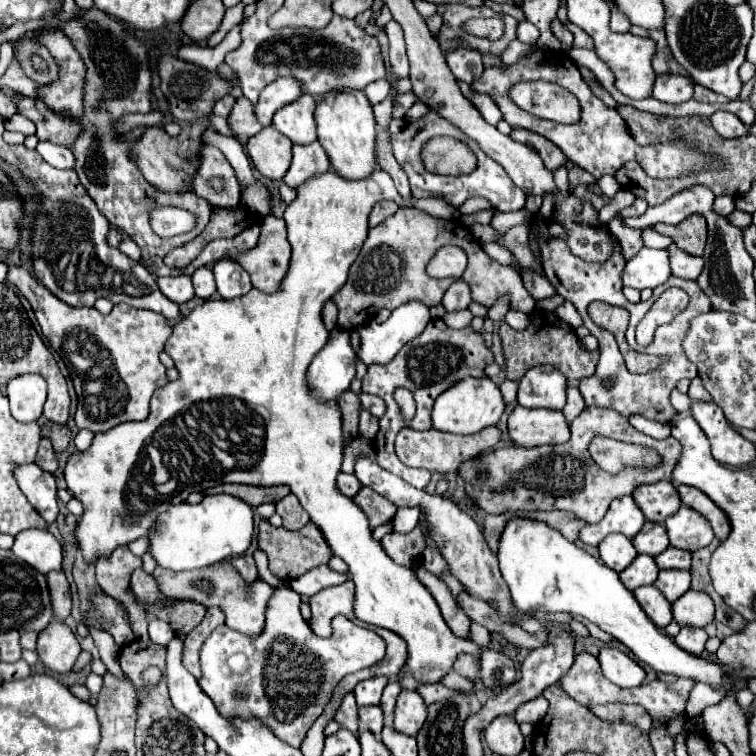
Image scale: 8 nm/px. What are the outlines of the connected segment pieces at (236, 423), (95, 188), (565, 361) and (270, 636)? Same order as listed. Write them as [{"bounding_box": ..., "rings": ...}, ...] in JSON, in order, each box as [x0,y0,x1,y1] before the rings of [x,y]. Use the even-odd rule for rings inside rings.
[{"bounding_box":[64,168,484,690],"rings":[[[376,168],[372,176],[362,180],[344,180],[336,176],[334,170],[322,172],[322,176],[312,176],[308,184],[300,184],[298,194],[284,212],[288,224],[288,240],[292,244],[292,260],[288,276],[282,282],[282,288],[276,294],[264,294],[252,290],[236,300],[206,300],[196,306],[186,318],[182,318],[172,336],[168,338],[164,350],[174,360],[180,378],[168,382],[152,394],[150,416],[144,422],[124,422],[108,432],[98,432],[84,452],[72,452],[64,466],[64,478],[68,490],[82,502],[84,514],[78,518],[74,528],[76,546],[82,550],[86,564],[96,564],[98,558],[108,558],[114,548],[128,544],[140,536],[148,536],[156,516],[166,512],[174,504],[186,502],[188,494],[202,492],[220,482],[236,484],[254,484],[254,486],[290,486],[292,494],[300,500],[304,510],[310,514],[310,520],[320,528],[324,540],[328,542],[334,556],[342,558],[350,568],[350,578],[356,584],[356,616],[374,626],[388,628],[402,636],[408,644],[408,660],[398,676],[402,688],[416,690],[416,686],[426,682],[438,682],[444,674],[452,670],[460,652],[482,654],[484,648],[452,636],[452,630],[444,624],[440,608],[428,588],[418,584],[416,572],[412,568],[396,566],[396,562],[384,552],[382,544],[372,536],[366,514],[360,506],[344,496],[336,488],[336,476],[340,474],[342,456],[346,440],[342,436],[342,418],[336,404],[318,404],[306,384],[306,368],[312,362],[312,356],[326,344],[328,330],[322,324],[322,306],[336,294],[348,276],[348,268],[360,254],[360,248],[368,234],[368,214],[380,200],[394,200],[399,207],[417,208],[431,216],[441,219],[457,219],[458,208],[444,202],[441,198],[406,200],[394,188],[392,178]],[[152,446],[160,452],[162,464],[170,474],[170,480],[164,484],[154,482],[154,464],[150,458]]]},{"bounding_box":[12,8,260,276],"rings":[[[88,8],[88,10],[80,10],[80,16],[72,18],[66,24],[60,24],[56,28],[46,26],[42,30],[36,32],[28,32],[22,34],[20,38],[12,40],[12,48],[14,48],[14,56],[16,60],[20,60],[20,66],[25,74],[36,82],[36,90],[44,88],[48,82],[56,80],[58,76],[58,64],[56,60],[52,60],[50,52],[44,46],[36,44],[36,34],[46,32],[46,30],[60,30],[64,32],[68,38],[72,38],[72,44],[76,50],[80,50],[80,56],[86,64],[86,78],[84,78],[84,116],[74,118],[68,116],[66,112],[56,112],[62,118],[74,120],[80,124],[80,134],[76,138],[76,142],[70,146],[70,150],[74,152],[76,158],[76,166],[74,170],[78,172],[80,182],[84,184],[84,188],[88,190],[88,194],[92,196],[92,200],[96,202],[98,210],[108,218],[108,222],[112,226],[118,226],[120,230],[124,230],[142,250],[142,260],[144,264],[156,274],[156,276],[178,276],[178,274],[194,274],[194,270],[198,270],[200,266],[208,266],[214,264],[222,258],[228,256],[228,260],[232,260],[232,256],[236,256],[238,252],[246,252],[250,248],[256,246],[258,242],[258,234],[260,234],[260,226],[254,228],[246,228],[240,236],[232,238],[232,240],[214,240],[210,242],[202,254],[198,254],[188,266],[184,266],[182,270],[178,268],[168,268],[164,264],[164,256],[178,248],[184,246],[186,242],[194,240],[208,224],[212,206],[206,200],[198,198],[194,192],[188,191],[184,193],[172,192],[156,192],[156,188],[152,188],[144,176],[140,174],[136,162],[130,158],[130,150],[132,150],[132,142],[122,140],[122,136],[118,136],[118,132],[114,130],[116,122],[124,116],[124,114],[132,114],[132,112],[140,112],[146,114],[150,112],[150,84],[152,84],[152,72],[148,66],[148,54],[152,48],[158,48],[164,44],[164,38],[136,38],[134,34],[130,34],[124,26],[122,20],[116,20],[114,16],[108,16],[104,12],[100,12],[98,8]],[[34,53],[40,54],[47,63],[46,72],[36,72],[32,66],[30,58]],[[172,205],[180,208],[186,208],[188,212],[196,212],[196,228],[192,228],[192,232],[184,232],[172,238],[160,238],[152,232],[149,224],[149,210],[152,206]]]},{"bounding_box":[500,310,598,380],"rings":[[[532,310],[530,312],[530,324],[524,330],[514,330],[508,324],[500,324],[500,340],[502,340],[502,352],[504,352],[504,370],[506,370],[506,378],[508,380],[520,380],[526,370],[530,370],[536,364],[552,364],[558,370],[564,372],[564,376],[568,376],[568,380],[580,380],[586,376],[594,374],[596,362],[598,362],[598,350],[596,352],[588,352],[582,348],[574,328],[570,328],[566,322],[562,324],[562,320],[554,314],[554,312],[546,312],[546,310]]]},{"bounding_box":[198,586,386,748],"rings":[[[276,586],[266,608],[266,626],[264,632],[256,638],[244,636],[236,630],[230,630],[226,624],[216,628],[202,646],[202,672],[204,676],[198,680],[202,690],[212,698],[214,706],[222,712],[222,716],[242,716],[260,718],[279,739],[286,744],[298,748],[308,732],[308,728],[316,722],[316,718],[324,712],[334,686],[356,670],[374,666],[386,654],[386,642],[372,630],[360,628],[345,616],[338,615],[332,620],[333,633],[329,638],[316,636],[306,620],[300,614],[300,596],[292,592],[288,586]],[[240,654],[244,664],[234,668],[230,660]]]}]

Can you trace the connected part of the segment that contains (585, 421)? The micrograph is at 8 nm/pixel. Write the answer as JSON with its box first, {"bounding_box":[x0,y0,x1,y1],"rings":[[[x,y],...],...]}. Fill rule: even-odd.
{"bounding_box":[458,406,680,524],"rings":[[[598,406],[584,408],[584,412],[570,422],[570,430],[572,438],[560,446],[504,446],[464,462],[458,468],[458,474],[464,480],[466,496],[488,514],[504,514],[514,510],[566,510],[588,524],[596,524],[604,518],[614,498],[632,494],[640,484],[672,480],[672,470],[680,458],[680,442],[672,436],[666,440],[654,440],[632,428],[618,412]],[[594,436],[608,436],[630,444],[648,446],[660,454],[662,462],[654,466],[650,474],[608,474],[598,468],[588,454],[588,444]]]}

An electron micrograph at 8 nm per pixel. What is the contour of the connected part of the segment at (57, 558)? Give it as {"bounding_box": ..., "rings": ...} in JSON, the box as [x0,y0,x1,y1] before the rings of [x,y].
{"bounding_box":[12,528,62,574],"rings":[[[28,528],[16,534],[12,552],[42,574],[62,570],[62,546],[48,530]]]}

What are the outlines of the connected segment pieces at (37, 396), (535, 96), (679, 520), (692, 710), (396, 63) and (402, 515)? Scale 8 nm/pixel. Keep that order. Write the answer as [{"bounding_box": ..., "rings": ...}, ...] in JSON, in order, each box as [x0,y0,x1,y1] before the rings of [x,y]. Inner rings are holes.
[{"bounding_box":[6,374,46,422],"rings":[[[24,374],[10,380],[6,386],[10,412],[18,422],[32,422],[42,416],[46,400],[46,382],[40,374]]]},{"bounding_box":[508,82,580,124],"rings":[[[518,82],[508,90],[510,100],[524,112],[560,124],[580,120],[580,104],[572,92],[554,82]]]},{"bounding_box":[664,506,714,552],"rings":[[[680,506],[680,510],[664,524],[670,536],[670,544],[676,548],[692,552],[696,548],[704,548],[714,540],[714,532],[708,520],[704,520],[704,516],[688,506]]]},{"bounding_box":[686,684,724,718],"rings":[[[696,684],[690,692],[690,698],[688,698],[688,704],[686,704],[686,714],[690,718],[700,716],[706,706],[718,704],[722,698],[724,698],[722,690],[714,690],[708,684]]]},{"bounding_box":[386,20,408,78],"rings":[[[390,20],[386,24],[386,34],[390,38],[390,64],[392,64],[392,76],[402,78],[408,76],[408,56],[406,56],[406,44],[404,44],[404,32],[396,20]]]},{"bounding_box":[394,508,420,534],"rings":[[[398,508],[396,516],[394,516],[394,530],[400,534],[414,530],[414,526],[420,520],[418,516],[420,516],[420,508]]]}]

